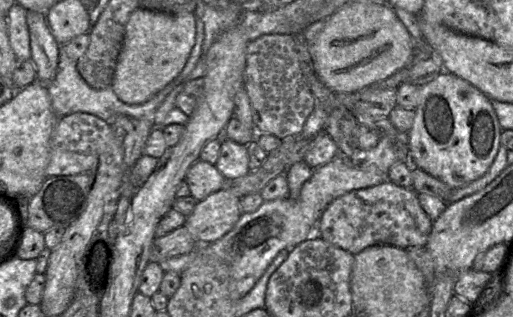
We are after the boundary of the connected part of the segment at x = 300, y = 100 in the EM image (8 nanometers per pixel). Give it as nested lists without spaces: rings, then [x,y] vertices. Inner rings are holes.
[[[269,34],[249,41],[244,88],[250,99],[254,128],[258,134],[270,134],[280,139],[299,135],[316,107],[316,100],[300,66],[293,35]]]

